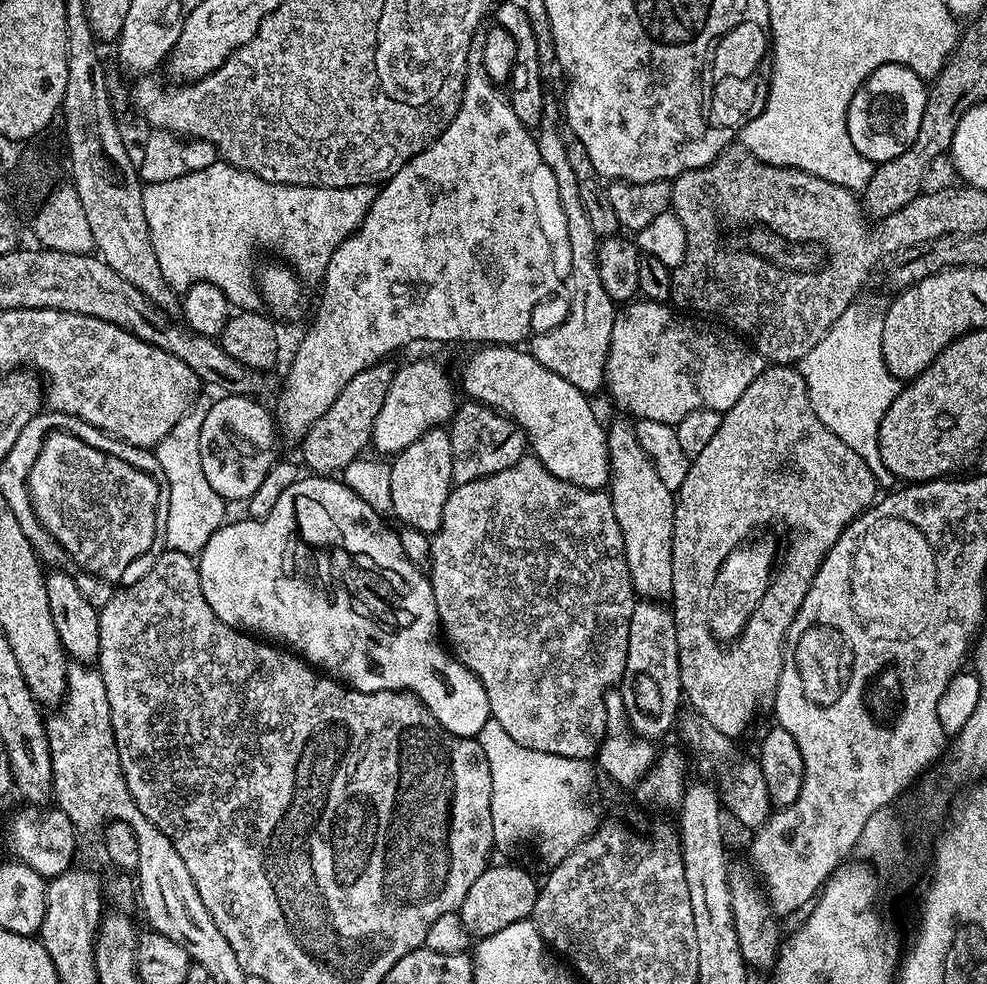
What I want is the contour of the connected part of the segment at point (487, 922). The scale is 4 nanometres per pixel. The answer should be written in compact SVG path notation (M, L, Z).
M512 864L489 865L470 886L469 893L461 902L458 915L464 929L471 937L483 938L504 930L514 922L529 919L537 901L539 883L524 869Z

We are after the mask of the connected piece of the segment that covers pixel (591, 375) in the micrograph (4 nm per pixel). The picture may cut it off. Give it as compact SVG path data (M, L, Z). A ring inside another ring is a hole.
M545 99L536 145L538 154L542 154L542 162L550 166L550 174L554 174L554 182L558 182L558 198L566 214L568 227L566 251L568 250L568 256L572 259L572 276L570 272L572 293L568 296L568 313L565 314L564 321L557 328L552 328L541 336L533 335L530 351L535 360L546 366L546 370L554 370L554 374L566 378L570 386L578 386L578 390L582 390L585 394L593 394L592 392L598 391L599 388L601 391L606 384L604 364L608 361L608 347L618 308L610 298L610 294L606 294L606 289L602 287L602 278L598 275L596 253L598 237L594 234L594 230L590 230L586 210L582 210L582 194L578 194L578 182L574 179L573 168L570 167L570 157L566 155L567 144L565 133L562 131L561 101Z

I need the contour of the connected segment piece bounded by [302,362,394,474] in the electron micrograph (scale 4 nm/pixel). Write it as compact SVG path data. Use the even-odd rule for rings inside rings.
M381 362L354 374L350 382L334 398L334 406L310 426L308 433L304 435L302 447L304 447L304 460L302 464L312 474L340 474L350 462L354 462L361 455L365 447L369 447L372 439L372 427L374 418L378 418L378 410L382 410L382 402L386 402L386 390L390 386L394 375L393 365Z

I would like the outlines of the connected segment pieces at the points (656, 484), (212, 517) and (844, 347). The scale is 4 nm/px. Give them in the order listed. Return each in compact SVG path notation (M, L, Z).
M628 418L616 420L607 425L608 457L610 458L610 495L614 506L614 518L622 530L624 557L630 570L630 582L637 597L664 602L672 595L672 535L674 534L674 510L676 500L674 493L662 482L654 462L642 450L636 437L633 421Z
M197 399L192 409L182 418L178 418L178 426L174 426L174 430L170 430L170 434L166 434L166 438L162 438L162 442L154 449L155 463L166 473L164 480L170 486L170 510L166 514L164 543L171 551L181 552L191 557L203 552L206 542L210 542L212 535L225 523L226 502L210 487L210 482L206 482L206 474L202 470L202 454L200 453L202 422L206 422L206 414L212 405L211 399L204 399Z
M857 299L845 310L842 318L830 326L818 346L814 346L814 350L799 361L798 371L808 387L814 414L818 414L826 427L838 434L838 438L842 438L842 442L846 442L846 446L850 446L850 450L854 450L854 454L870 466L881 489L892 490L897 487L898 481L882 462L882 454L878 450L878 430L902 384L894 374L890 374L882 358L885 301L864 299Z

